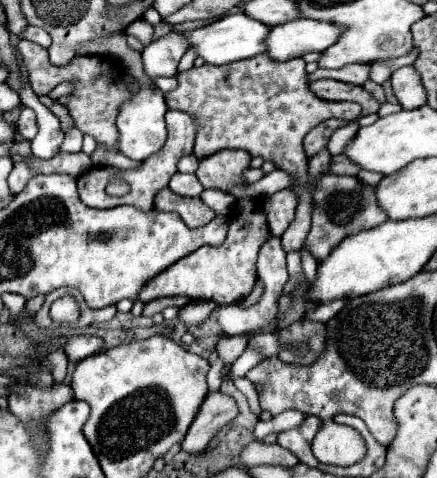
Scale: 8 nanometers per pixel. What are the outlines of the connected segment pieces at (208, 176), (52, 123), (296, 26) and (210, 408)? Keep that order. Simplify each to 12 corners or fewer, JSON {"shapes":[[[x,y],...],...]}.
{"shapes":[[[220,150],[198,160],[204,188],[244,184],[250,166],[242,150]],[[26,76],[18,78],[22,104],[38,116],[36,158],[54,158],[64,134],[58,118],[38,100]],[[296,18],[264,38],[272,60],[324,52],[340,28]],[[208,394],[182,440],[202,452],[238,414],[234,400]]]}

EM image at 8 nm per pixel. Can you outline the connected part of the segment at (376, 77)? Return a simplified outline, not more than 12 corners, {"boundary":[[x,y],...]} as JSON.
{"boundary":[[410,56],[376,60],[370,64],[370,80],[384,84],[390,76],[416,60]]}

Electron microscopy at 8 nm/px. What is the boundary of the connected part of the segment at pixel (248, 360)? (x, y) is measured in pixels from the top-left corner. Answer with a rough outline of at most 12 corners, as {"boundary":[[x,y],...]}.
{"boundary":[[250,348],[232,364],[230,378],[244,378],[262,360]]}

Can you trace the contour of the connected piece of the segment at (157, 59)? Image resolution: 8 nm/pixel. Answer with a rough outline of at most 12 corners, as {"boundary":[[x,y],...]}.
{"boundary":[[172,32],[142,50],[146,78],[176,76],[186,50],[180,32]]}

